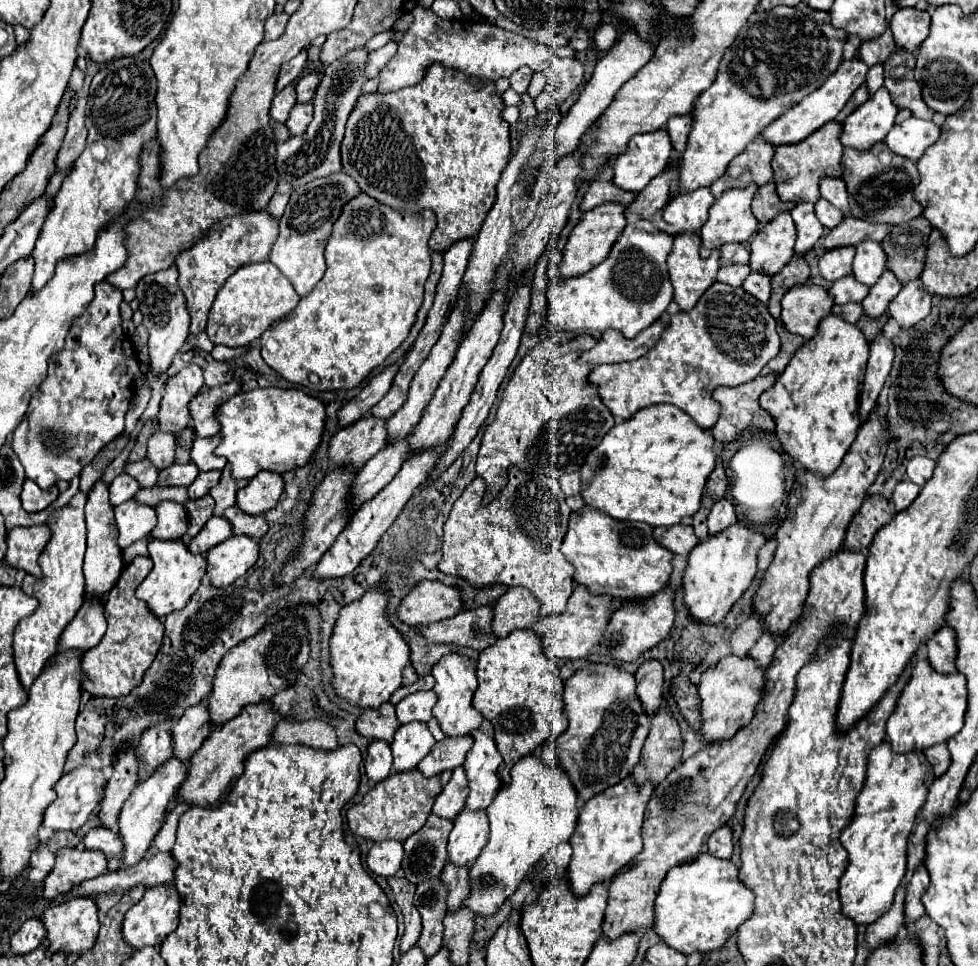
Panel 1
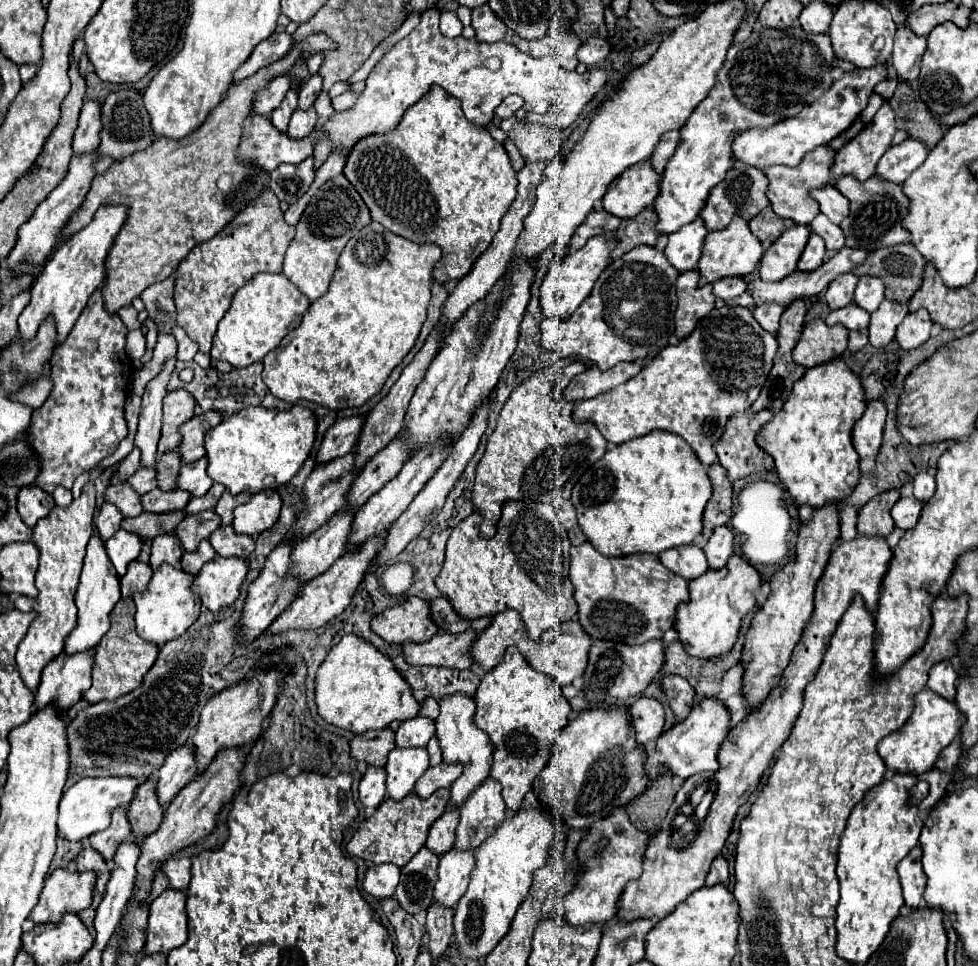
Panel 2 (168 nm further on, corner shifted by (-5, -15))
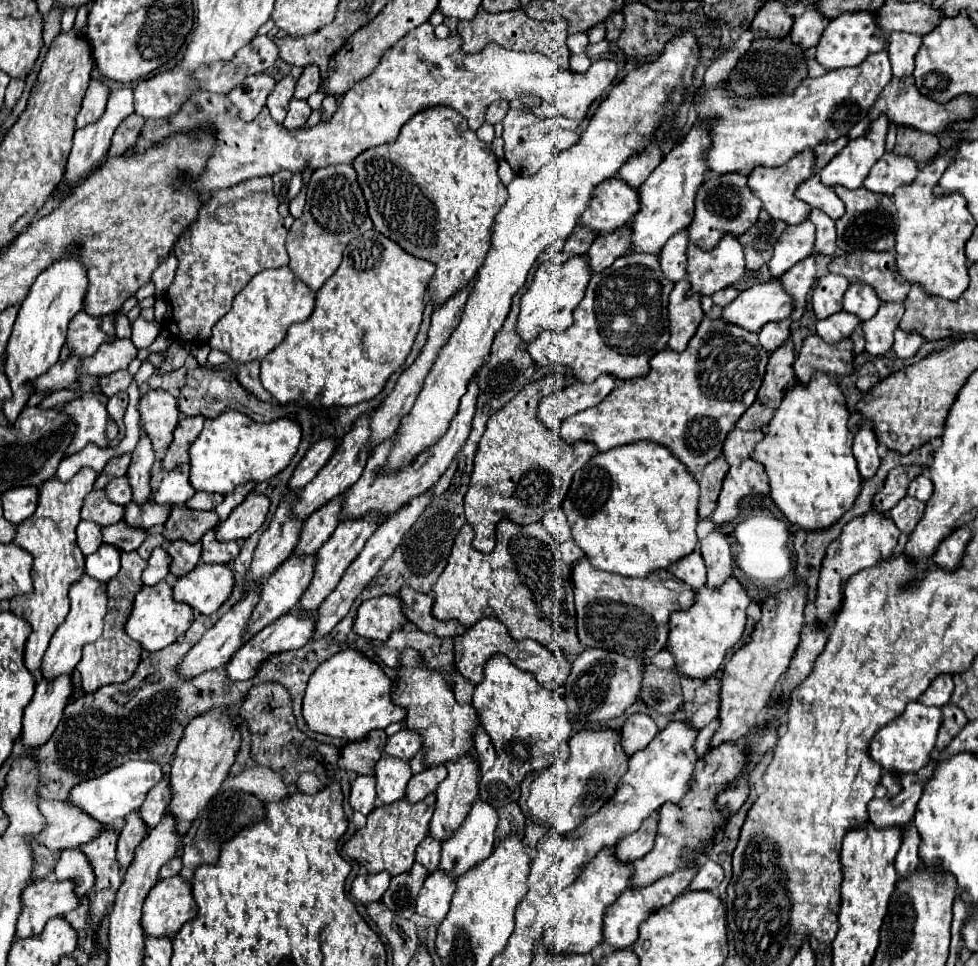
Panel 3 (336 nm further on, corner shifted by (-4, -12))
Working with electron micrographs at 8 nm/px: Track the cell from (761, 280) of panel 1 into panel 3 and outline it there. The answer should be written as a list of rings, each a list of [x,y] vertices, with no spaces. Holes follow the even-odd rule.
[[[789,317],[783,319],[783,321],[777,321],[777,323],[767,323],[761,331],[759,331],[759,341],[761,341],[761,347],[765,347],[767,353],[773,353],[775,349],[779,349],[787,337],[789,337]]]

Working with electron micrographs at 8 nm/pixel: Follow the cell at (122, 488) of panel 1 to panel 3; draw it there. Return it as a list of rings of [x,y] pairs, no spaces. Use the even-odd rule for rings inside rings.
[[[81,521],[77,525],[77,547],[81,549],[81,553],[87,557],[95,553],[99,545],[101,545],[101,527],[93,525],[91,521]]]

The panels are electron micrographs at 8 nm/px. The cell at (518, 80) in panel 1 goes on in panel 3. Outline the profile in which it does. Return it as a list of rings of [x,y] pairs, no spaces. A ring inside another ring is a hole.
[[[493,101],[493,103],[487,107],[487,113],[485,113],[485,121],[487,121],[489,125],[501,123],[507,111],[509,111],[509,103],[507,103],[507,101]]]

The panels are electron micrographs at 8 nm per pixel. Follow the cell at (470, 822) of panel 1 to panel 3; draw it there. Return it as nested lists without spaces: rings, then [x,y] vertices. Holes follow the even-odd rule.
[[[441,871],[431,873],[425,879],[425,885],[417,895],[415,913],[423,915],[423,917],[435,921],[435,925],[439,925],[449,911],[453,893],[455,893],[455,879],[451,879],[449,875],[441,873]]]

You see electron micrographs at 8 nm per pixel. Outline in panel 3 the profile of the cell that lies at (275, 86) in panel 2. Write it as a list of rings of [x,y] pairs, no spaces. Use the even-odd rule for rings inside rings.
[[[265,73],[251,75],[241,85],[233,87],[227,93],[227,99],[239,109],[239,117],[243,121],[253,121],[263,109],[267,95],[273,91],[273,85],[275,85],[273,77]]]

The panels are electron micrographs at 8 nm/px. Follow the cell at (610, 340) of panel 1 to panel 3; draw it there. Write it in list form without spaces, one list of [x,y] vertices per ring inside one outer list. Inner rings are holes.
[[[601,375],[593,383],[577,381],[575,385],[541,399],[537,409],[537,421],[541,421],[541,425],[549,433],[553,433],[553,437],[557,437],[567,417],[599,405],[615,387],[615,383],[617,381],[611,375]]]

